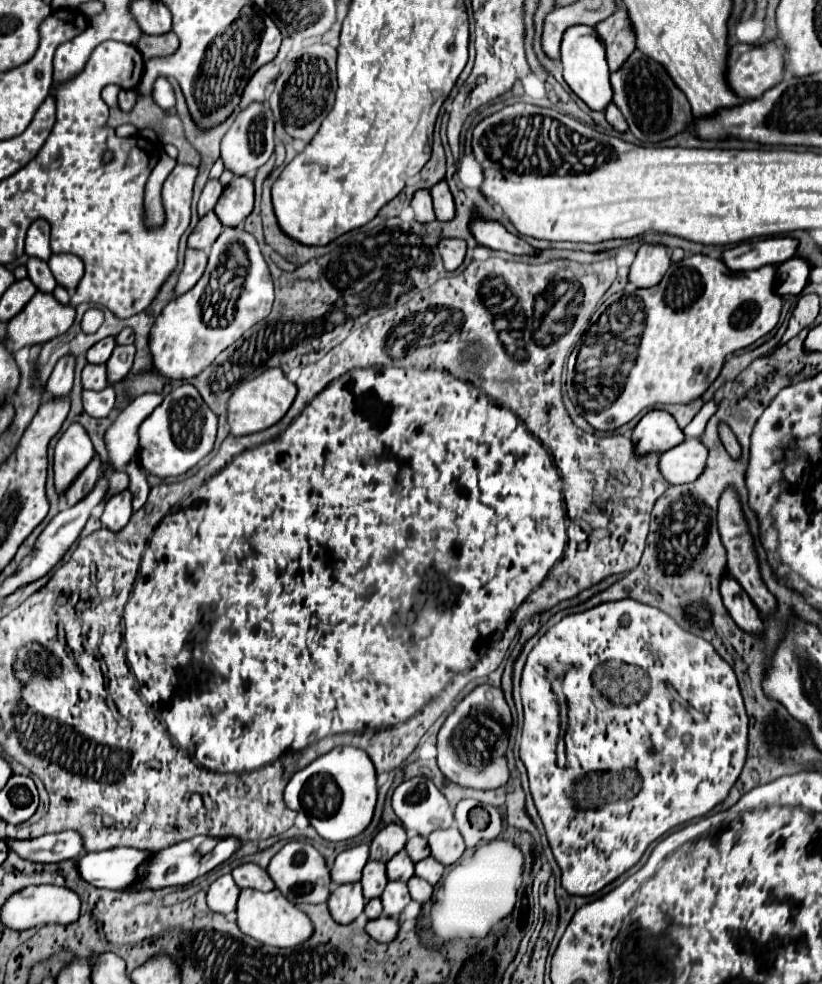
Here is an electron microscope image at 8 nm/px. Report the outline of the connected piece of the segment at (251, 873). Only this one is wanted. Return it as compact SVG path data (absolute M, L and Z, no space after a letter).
M245 863L239 865L231 871L233 881L237 883L237 887L249 887L249 889L257 889L257 891L273 891L275 885L271 881L271 877L267 875L265 869L261 869L255 863Z

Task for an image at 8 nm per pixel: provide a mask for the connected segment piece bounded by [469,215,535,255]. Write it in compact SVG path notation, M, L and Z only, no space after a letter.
M473 215L473 223L469 223L471 233L475 235L475 241L479 245L501 249L513 255L527 255L535 253L531 245L527 245L519 235L511 235L505 225L497 223L495 219L481 219L481 215Z

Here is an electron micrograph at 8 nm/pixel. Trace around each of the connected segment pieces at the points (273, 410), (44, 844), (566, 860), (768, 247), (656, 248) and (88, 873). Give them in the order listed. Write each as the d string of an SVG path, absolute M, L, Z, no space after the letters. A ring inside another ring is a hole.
M269 367L265 369L265 373L257 375L255 379L241 383L233 391L227 403L227 419L231 425L231 433L233 435L251 435L251 433L257 433L257 431L263 431L275 425L291 407L295 395L297 395L295 383L291 383L279 367Z
M75 831L41 835L35 839L9 837L5 843L11 851L17 851L17 855L21 855L23 859L39 863L59 863L65 859L73 859L83 849L83 839Z
M629 597L601 603L583 613L567 615L557 625L549 627L531 649L523 667L521 703L525 721L519 757L523 765L529 767L527 773L531 797L543 821L555 861L561 869L561 885L571 895L593 895L601 891L621 873L631 869L641 859L645 849L669 829L709 813L729 795L745 765L749 717L735 671L721 659L721 655L717 655L709 641L685 631L661 609L637 603ZM609 659L649 663L645 669L651 679L651 689L645 699L629 707L615 705L593 687L591 675L595 667ZM549 663L569 667L563 677L563 691L569 705L569 725L567 735L563 737L563 765L557 761L561 709L559 699L551 689L547 671Z
M767 237L727 249L721 257L731 271L749 271L763 265L781 265L795 257L799 241L793 237Z
M643 243L629 271L631 285L643 289L657 285L671 265L671 255L661 243Z
M115 847L111 851L89 853L79 861L79 873L95 887L123 891L137 881L137 863L145 863L155 851Z

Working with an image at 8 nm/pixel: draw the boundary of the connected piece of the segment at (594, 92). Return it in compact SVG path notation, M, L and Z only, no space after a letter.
M573 25L565 31L561 43L561 63L563 63L563 77L567 85L595 111L605 111L609 101L613 99L611 83L609 83L609 67L605 61L605 47L601 39L597 39L595 27L587 25Z

